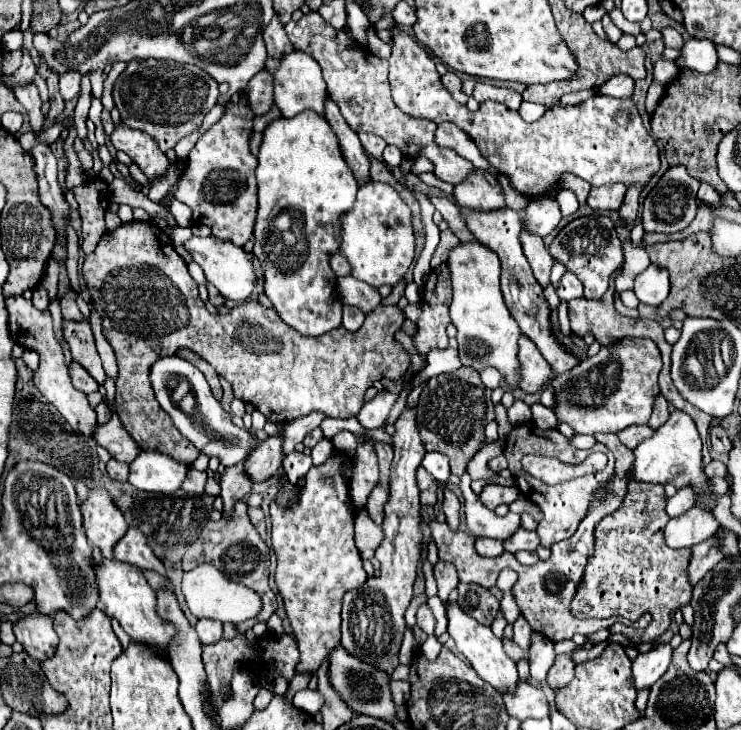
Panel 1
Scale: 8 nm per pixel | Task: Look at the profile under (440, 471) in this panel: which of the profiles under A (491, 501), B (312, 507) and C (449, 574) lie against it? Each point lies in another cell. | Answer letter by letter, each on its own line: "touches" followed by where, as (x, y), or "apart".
A: apart
B: apart
C: apart

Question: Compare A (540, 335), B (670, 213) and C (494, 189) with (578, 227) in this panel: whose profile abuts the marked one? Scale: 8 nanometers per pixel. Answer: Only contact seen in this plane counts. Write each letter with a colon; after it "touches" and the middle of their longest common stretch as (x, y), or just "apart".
A: apart
B: apart
C: apart

